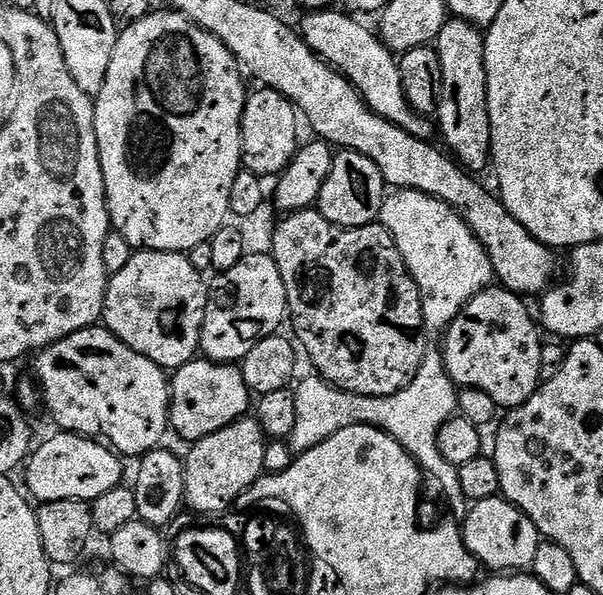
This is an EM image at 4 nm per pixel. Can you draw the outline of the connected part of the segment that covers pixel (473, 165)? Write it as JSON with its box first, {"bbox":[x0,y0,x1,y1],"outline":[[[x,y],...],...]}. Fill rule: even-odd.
{"bbox":[434,18,492,174],"outline":[[[449,18],[446,26],[442,26],[442,34],[438,34],[434,41],[434,47],[442,62],[442,90],[435,115],[439,135],[440,132],[444,135],[444,140],[448,143],[447,151],[455,157],[461,168],[480,174],[484,167],[489,167],[492,159],[484,32],[475,24]]]}

